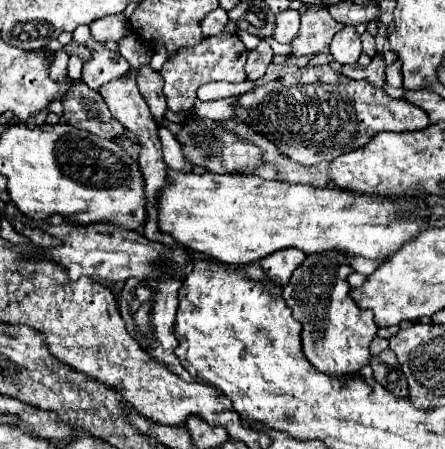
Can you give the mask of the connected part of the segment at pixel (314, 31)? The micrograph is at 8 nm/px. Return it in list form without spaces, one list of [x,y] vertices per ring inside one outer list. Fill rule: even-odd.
[[[310,6],[302,14],[302,26],[298,36],[292,40],[292,52],[296,56],[304,54],[316,54],[328,48],[332,42],[332,36],[342,30],[344,24],[336,22],[330,14],[328,8],[324,6]]]

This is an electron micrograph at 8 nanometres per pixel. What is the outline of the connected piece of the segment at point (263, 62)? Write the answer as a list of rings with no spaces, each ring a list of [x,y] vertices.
[[[260,42],[254,50],[250,50],[248,54],[248,62],[246,62],[246,78],[248,80],[258,80],[260,76],[264,76],[268,64],[272,62],[272,48],[268,42]]]

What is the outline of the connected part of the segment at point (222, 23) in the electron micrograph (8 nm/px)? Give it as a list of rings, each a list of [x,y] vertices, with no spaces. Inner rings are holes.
[[[216,8],[202,20],[202,34],[204,36],[218,36],[224,32],[228,24],[228,14],[222,8]]]

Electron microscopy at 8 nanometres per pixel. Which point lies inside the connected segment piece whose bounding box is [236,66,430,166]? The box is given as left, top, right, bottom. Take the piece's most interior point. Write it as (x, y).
(313, 115)

